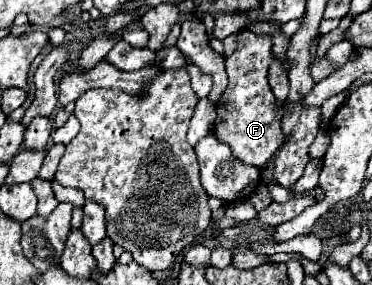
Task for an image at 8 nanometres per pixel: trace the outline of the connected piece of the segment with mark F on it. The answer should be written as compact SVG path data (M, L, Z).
M244 28L236 36L236 50L226 58L228 86L216 104L216 122L214 134L218 140L230 146L232 154L246 166L264 168L274 152L282 144L282 118L288 112L288 102L282 106L276 104L276 98L268 86L266 70L270 66L272 54L272 36L256 34L250 28Z

